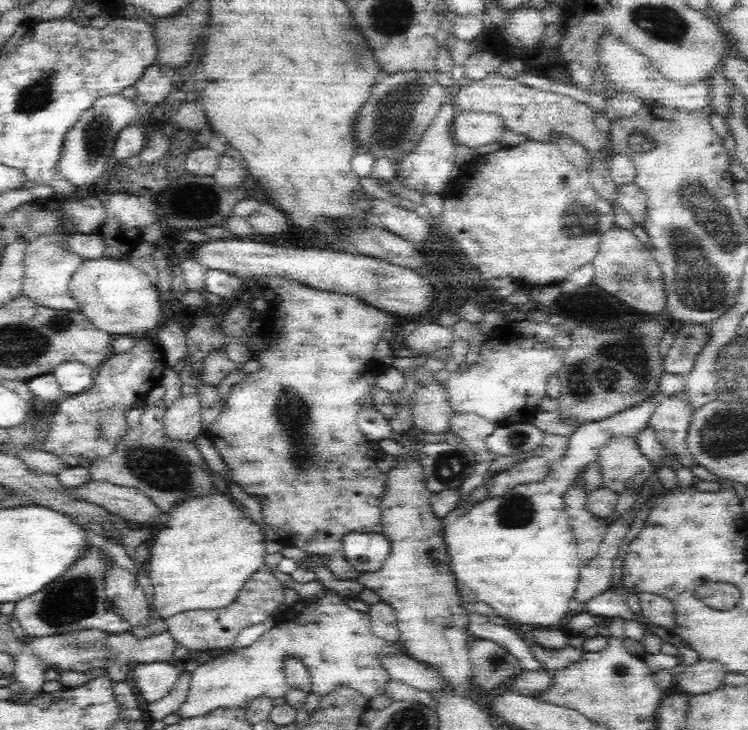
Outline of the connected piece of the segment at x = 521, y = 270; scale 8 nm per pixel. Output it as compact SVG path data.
M529 139L513 147L476 155L454 177L450 194L444 198L442 214L431 220L431 226L458 242L470 264L478 268L482 280L513 278L530 286L559 284L571 272L594 260L602 234L616 226L612 205L594 190L588 171L574 166L550 141Z

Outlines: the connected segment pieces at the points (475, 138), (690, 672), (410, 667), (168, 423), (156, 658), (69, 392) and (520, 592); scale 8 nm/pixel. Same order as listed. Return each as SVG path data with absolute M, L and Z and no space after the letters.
M457 111L451 126L455 142L466 148L498 142L506 130L499 116L474 111Z
M700 659L693 665L683 666L675 690L688 694L708 694L724 686L724 677L730 672L716 661Z
M405 652L386 655L381 658L381 663L393 681L403 682L412 689L431 693L446 688L440 674Z
M200 393L177 398L165 413L165 436L173 442L194 442L203 433Z
M168 630L141 639L131 632L112 632L104 645L114 653L114 660L106 666L107 676L114 684L124 681L130 674L130 664L175 662L173 652L177 648Z
M66 361L55 367L52 373L67 397L87 391L94 382L95 370L81 362Z
M662 396L645 400L640 405L618 412L599 422L584 423L568 440L568 448L561 459L550 466L550 474L542 482L516 486L508 494L486 497L475 503L454 522L444 527L444 543L448 548L451 571L454 573L457 588L472 592L479 603L489 604L498 616L513 624L546 626L559 628L559 622L567 615L570 600L574 598L580 569L583 567L578 557L573 530L566 514L564 494L572 489L575 481L586 471L589 464L596 462L602 446L614 436L634 436L638 438L642 430L650 424L656 408L662 404Z

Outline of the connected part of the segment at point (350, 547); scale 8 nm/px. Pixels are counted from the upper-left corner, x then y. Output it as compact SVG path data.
M356 531L342 537L342 547L346 560L360 573L373 573L382 568L383 562L390 556L390 542L382 533L358 533Z

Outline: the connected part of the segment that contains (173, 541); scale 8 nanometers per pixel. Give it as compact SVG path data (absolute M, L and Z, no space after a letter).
M216 492L208 496L186 498L165 514L165 522L156 529L145 567L154 587L155 613L162 619L188 611L211 611L234 602L244 583L260 569L265 569L264 531L250 519L246 508L238 506L230 493Z

